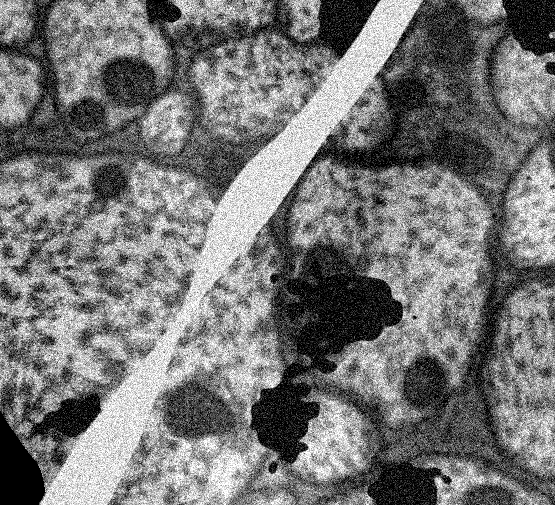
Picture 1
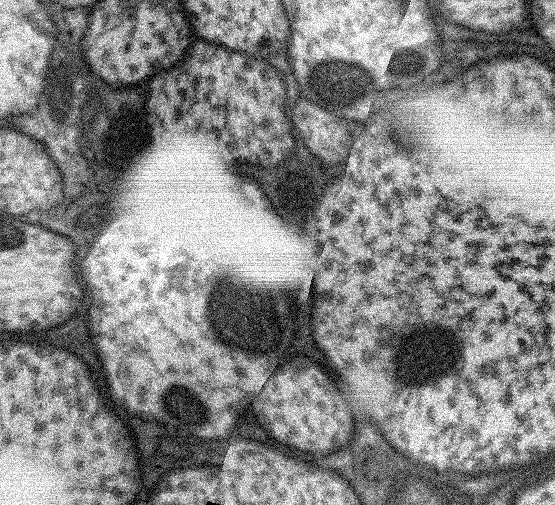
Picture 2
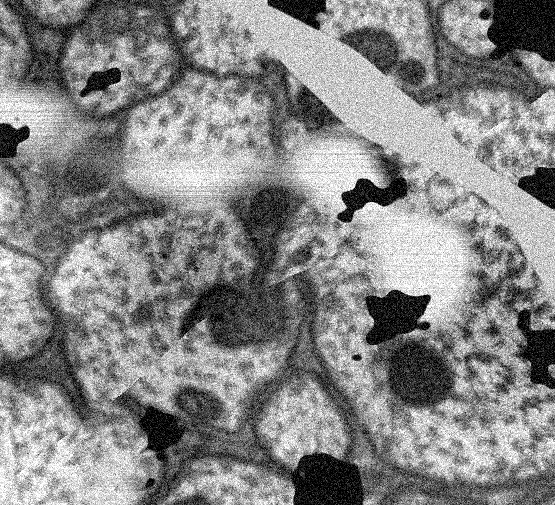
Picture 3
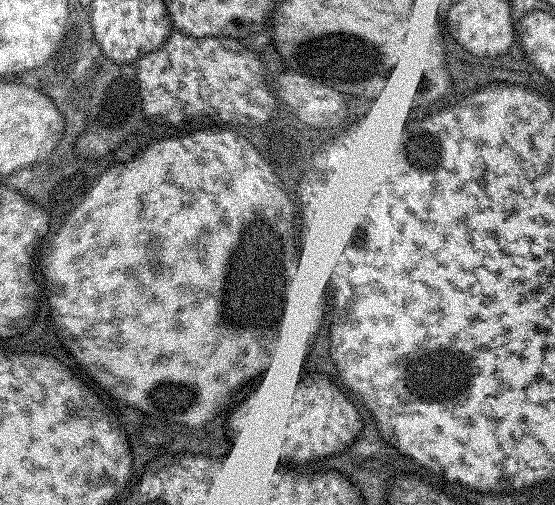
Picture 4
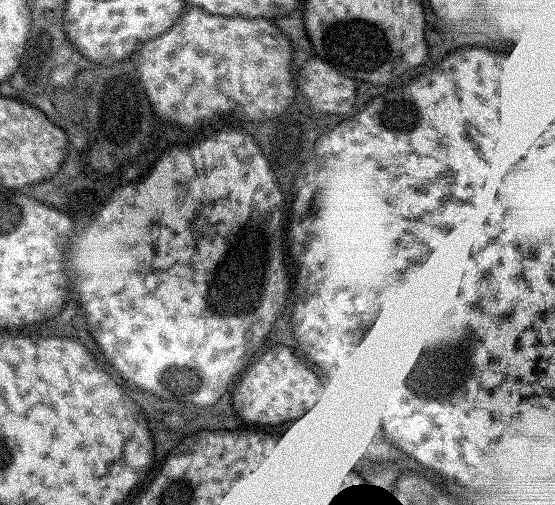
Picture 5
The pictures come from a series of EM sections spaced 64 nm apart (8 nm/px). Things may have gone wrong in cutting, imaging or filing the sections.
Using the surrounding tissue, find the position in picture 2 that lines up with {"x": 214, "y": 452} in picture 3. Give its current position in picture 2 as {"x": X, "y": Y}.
{"x": 198, "y": 461}

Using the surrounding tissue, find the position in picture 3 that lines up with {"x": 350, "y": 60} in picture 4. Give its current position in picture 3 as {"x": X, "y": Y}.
{"x": 375, "y": 54}

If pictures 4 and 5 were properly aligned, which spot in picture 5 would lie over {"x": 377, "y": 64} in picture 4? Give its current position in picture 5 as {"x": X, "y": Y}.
{"x": 383, "y": 50}

